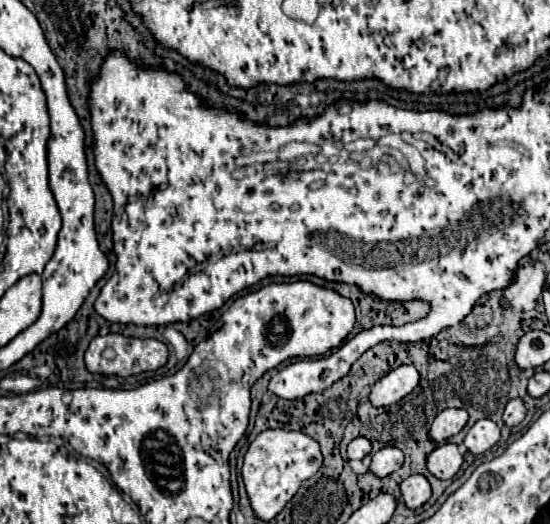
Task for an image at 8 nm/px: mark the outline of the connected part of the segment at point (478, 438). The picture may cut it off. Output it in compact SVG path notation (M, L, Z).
M479 419L465 435L465 447L473 453L473 455L479 455L479 453L485 453L489 451L493 445L497 445L499 441L499 427L495 421L491 419Z

